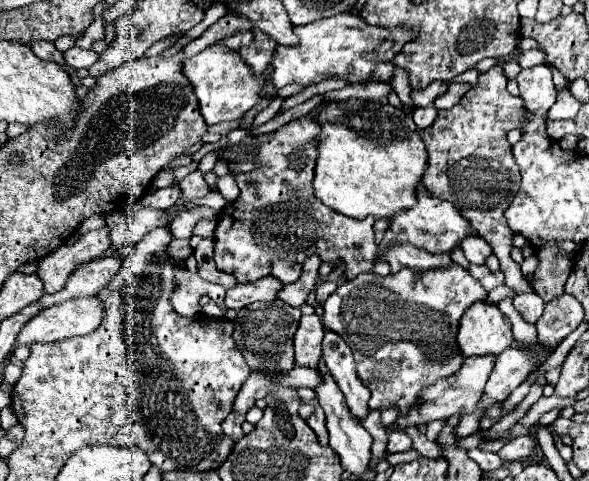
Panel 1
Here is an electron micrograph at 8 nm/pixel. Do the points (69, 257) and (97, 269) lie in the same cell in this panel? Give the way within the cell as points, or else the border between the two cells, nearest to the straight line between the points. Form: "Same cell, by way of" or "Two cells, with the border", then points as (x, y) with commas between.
Two cells, with the border (45, 293), (55, 294), (59, 292), (66, 285), (68, 276), (78, 266), (106, 256)

